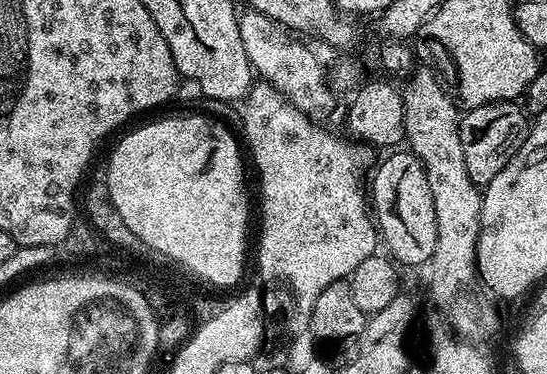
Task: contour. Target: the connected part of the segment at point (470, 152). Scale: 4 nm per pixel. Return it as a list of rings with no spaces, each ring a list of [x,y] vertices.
[[[520,102],[488,103],[482,107],[470,107],[460,116],[461,144],[463,157],[467,161],[467,173],[471,173],[471,181],[478,185],[490,183],[495,173],[501,172],[515,157],[515,153],[523,145],[529,135],[530,116]]]

